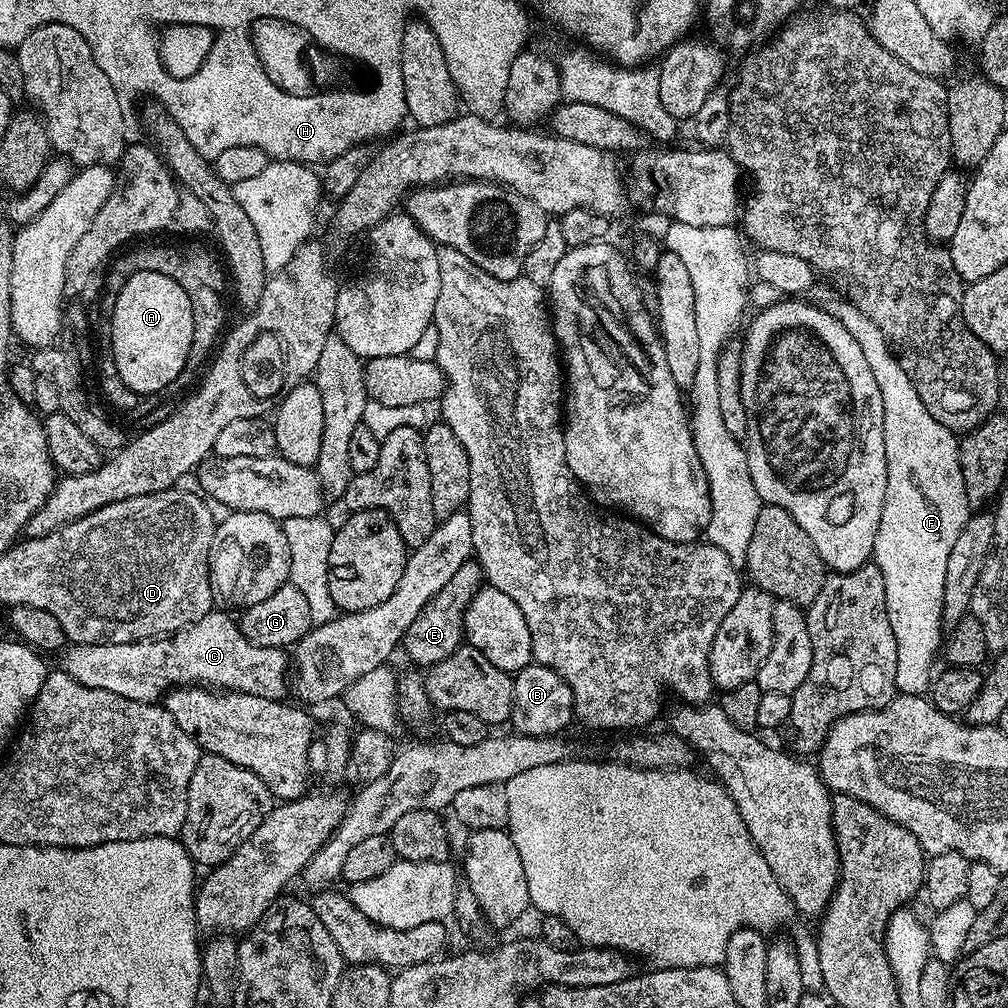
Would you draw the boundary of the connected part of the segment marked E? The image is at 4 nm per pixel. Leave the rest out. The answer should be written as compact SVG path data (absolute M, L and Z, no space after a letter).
M468 559L464 565L455 571L454 576L438 594L434 594L428 605L410 622L410 630L406 630L402 641L402 652L413 660L415 667L427 670L432 665L442 662L442 658L450 658L454 650L458 650L465 643L464 615L470 602L485 583L484 569L475 559Z

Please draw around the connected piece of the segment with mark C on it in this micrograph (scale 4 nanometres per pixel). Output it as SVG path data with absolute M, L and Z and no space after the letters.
M213 610L207 612L196 624L180 632L157 636L151 640L135 640L129 644L72 644L63 653L62 670L70 674L70 678L82 682L82 686L94 690L110 690L114 694L122 694L122 698L143 704L157 703L177 686L203 686L213 690L254 694L258 698L281 699L285 695L285 649L263 648L250 643L240 632L239 623L228 616L231 615L227 611Z

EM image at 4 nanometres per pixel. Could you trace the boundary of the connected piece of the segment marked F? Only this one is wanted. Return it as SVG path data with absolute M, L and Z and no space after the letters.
M828 296L818 306L830 318L838 318L846 326L850 338L858 342L866 363L882 390L884 441L886 442L886 502L878 522L872 555L886 582L886 614L890 614L890 630L898 642L898 662L894 670L897 693L922 696L931 689L932 667L942 648L940 626L943 618L943 590L946 562L958 534L970 517L966 486L962 482L960 440L918 398L914 382L906 378L888 344L887 336L858 310L851 299L835 300Z

